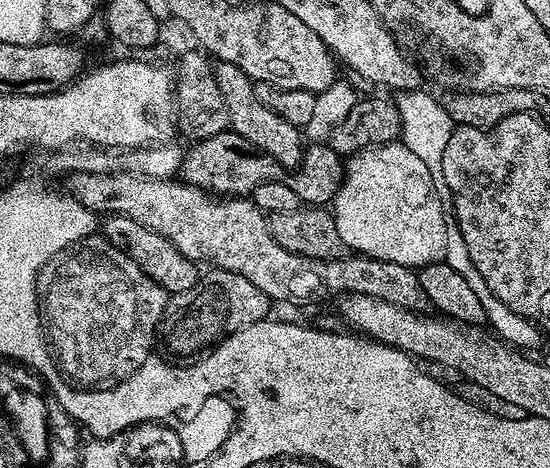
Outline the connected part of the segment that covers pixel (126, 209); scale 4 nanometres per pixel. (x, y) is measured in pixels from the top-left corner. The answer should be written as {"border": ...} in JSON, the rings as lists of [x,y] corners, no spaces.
{"border":[[[134,171],[127,172],[71,172],[68,177],[70,180],[68,193],[85,209],[92,209],[99,215],[125,215],[128,219],[140,223],[145,229],[164,235],[164,239],[174,244],[190,261],[195,263],[207,261],[207,266],[244,275],[248,283],[256,283],[256,287],[260,287],[266,297],[274,303],[290,301],[293,297],[298,301],[322,301],[325,297],[338,299],[345,294],[355,293],[384,303],[392,303],[392,307],[411,309],[414,313],[427,312],[428,302],[418,282],[418,274],[407,265],[388,263],[384,259],[361,255],[343,255],[327,261],[296,255],[280,247],[280,243],[272,239],[267,214],[257,209],[253,200],[208,193],[204,189],[197,189],[194,185],[187,185],[181,179],[158,180],[141,176]]]}

